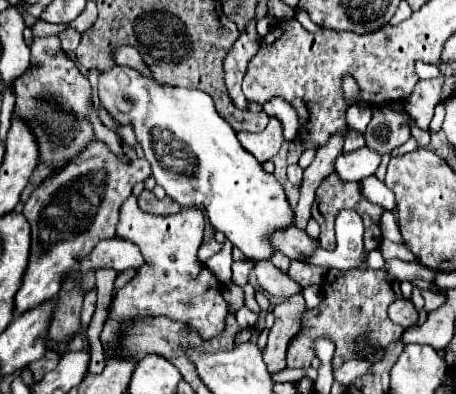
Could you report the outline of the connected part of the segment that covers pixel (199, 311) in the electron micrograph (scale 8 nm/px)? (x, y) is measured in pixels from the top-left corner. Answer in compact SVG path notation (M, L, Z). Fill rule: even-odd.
M129 197L123 203L121 219L117 225L117 235L121 239L129 239L139 245L145 257L145 265L139 267L135 277L125 287L117 289L117 293L113 295L111 317L107 317L105 327L101 331L101 343L103 343L105 353L107 353L107 345L115 341L115 329L119 329L119 321L135 321L135 317L171 317L173 321L183 321L187 327L195 329L195 333L199 333L199 337L203 339L219 337L219 333L223 333L225 319L229 313L229 305L223 295L225 285L209 271L207 265L203 265L197 259L197 249L203 239L203 225L205 225L203 213L199 209L181 209L175 215L151 215L139 209L135 197Z

